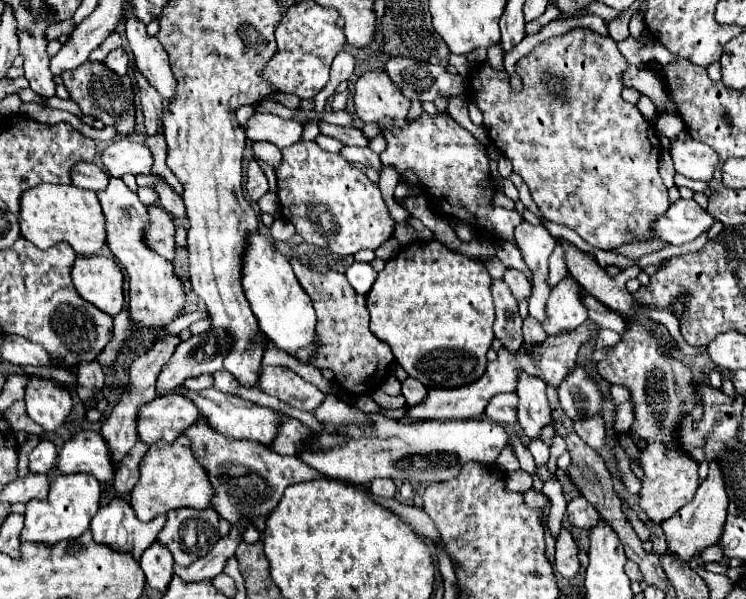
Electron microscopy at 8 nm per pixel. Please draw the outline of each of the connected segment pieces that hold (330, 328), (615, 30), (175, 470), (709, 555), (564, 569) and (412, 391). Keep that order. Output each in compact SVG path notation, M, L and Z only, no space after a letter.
M290 257L290 265L302 289L310 295L314 309L318 313L318 343L322 345L312 363L318 369L332 369L336 381L350 393L374 393L380 383L388 377L388 367L394 363L390 347L380 341L368 329L368 311L366 297L356 293L346 275L342 273L316 273L304 267L296 257Z
M630 7L630 11L622 13L618 19L614 19L614 21L608 25L608 33L612 35L614 41L624 41L624 39L630 37L630 33L628 33L628 21L630 21L630 17L632 17L634 11L636 11L636 9Z
M180 435L176 443L154 443L140 463L140 479L130 493L130 503L140 521L152 521L158 515L168 515L168 511L180 507L208 509L212 507L216 491L210 483L208 471L194 457L190 441Z
M715 544L706 548L700 557L705 562L719 562L724 555L723 551Z
M562 529L558 539L556 539L556 571L564 579L574 579L580 571L578 563L578 545L570 531Z
M408 377L406 381L402 381L402 395L406 397L406 403L410 407L414 407L414 405L418 405L418 403L422 403L426 399L428 389L418 379Z

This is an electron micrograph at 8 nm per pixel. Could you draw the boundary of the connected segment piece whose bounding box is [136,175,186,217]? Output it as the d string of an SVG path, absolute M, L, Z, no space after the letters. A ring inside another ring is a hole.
M137 175L136 182L139 187L150 187L158 193L158 203L162 209L166 209L172 215L182 217L184 211L184 203L182 197L168 185L166 179L162 179L160 175Z

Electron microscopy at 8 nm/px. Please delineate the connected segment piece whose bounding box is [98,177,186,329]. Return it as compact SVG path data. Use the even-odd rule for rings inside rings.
M110 177L110 185L98 193L104 217L106 217L106 243L114 257L128 273L128 307L130 319L144 327L162 327L172 323L184 313L186 291L180 277L174 273L174 265L160 257L146 245L146 229L150 227L148 209L140 203L138 195L132 193L122 179Z

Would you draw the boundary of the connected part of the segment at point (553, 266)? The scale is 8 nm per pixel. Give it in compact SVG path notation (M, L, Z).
M556 245L556 249L550 255L550 277L548 283L554 287L562 277L566 275L566 259L564 259L564 247Z

